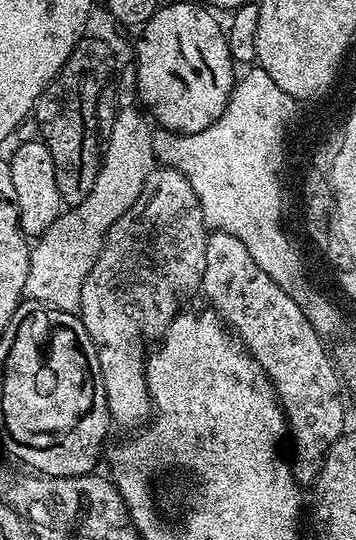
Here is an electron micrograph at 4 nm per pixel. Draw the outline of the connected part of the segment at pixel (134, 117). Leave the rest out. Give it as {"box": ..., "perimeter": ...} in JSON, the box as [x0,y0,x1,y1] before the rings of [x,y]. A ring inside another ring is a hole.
{"box":[23,107,157,312],"perimeter":[[[125,107],[114,113],[116,115],[115,120],[111,123],[111,132],[108,135],[106,132],[105,135],[105,146],[101,151],[97,181],[93,181],[93,189],[89,193],[89,197],[85,197],[85,201],[68,206],[55,218],[53,225],[49,225],[47,232],[38,236],[36,243],[39,244],[31,247],[29,275],[25,281],[23,294],[28,299],[35,299],[58,311],[78,312],[81,305],[81,285],[85,285],[85,277],[89,277],[89,269],[93,269],[93,265],[101,253],[103,238],[107,236],[107,230],[114,225],[117,217],[121,217],[121,213],[125,213],[131,208],[133,201],[137,201],[137,197],[141,197],[145,177],[149,177],[149,173],[157,166],[153,153],[153,127],[148,116],[135,107]]]}

